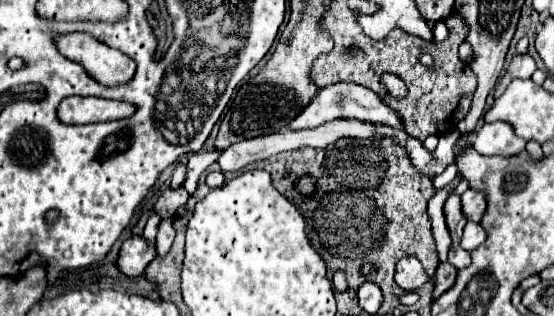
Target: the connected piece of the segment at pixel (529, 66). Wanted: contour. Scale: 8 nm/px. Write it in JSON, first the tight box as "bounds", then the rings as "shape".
{"bounds":[494,53,536,99],"shape":[[[524,53],[524,55],[514,55],[514,59],[512,59],[512,63],[508,65],[504,77],[498,81],[498,85],[496,85],[496,89],[494,89],[494,99],[498,99],[498,97],[504,93],[504,89],[508,87],[508,83],[510,83],[512,79],[516,79],[516,77],[530,79],[534,71],[536,71],[536,63],[534,63],[534,59],[532,59],[528,53]]]}

